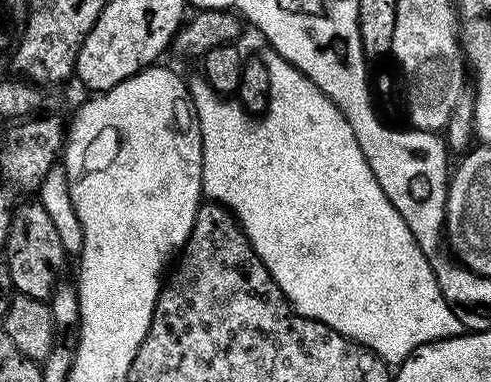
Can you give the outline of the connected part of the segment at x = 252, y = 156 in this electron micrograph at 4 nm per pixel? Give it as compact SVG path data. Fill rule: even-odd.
M273 58L268 61L270 72L269 105L264 112L256 116L241 106L236 99L226 98L218 93L204 78L188 81L189 97L193 99L193 113L197 115L197 130L201 134L201 190L206 197L214 200L214 205L228 210L233 219L241 225L242 232L249 239L255 254L267 266L271 278L279 286L281 295L292 304L296 312L310 316L312 320L323 322L349 339L357 341L364 348L370 348L375 354L384 358L390 366L400 366L415 349L436 340L445 340L448 336L460 336L466 331L463 322L453 313L453 308L445 301L439 290L439 282L435 282L433 265L430 257L420 248L418 237L407 230L407 222L391 206L387 194L375 182L375 174L371 174L371 166L367 166L367 158L363 158L363 150L359 150L359 142L355 142L355 134L347 122L347 118L303 73L285 60Z

